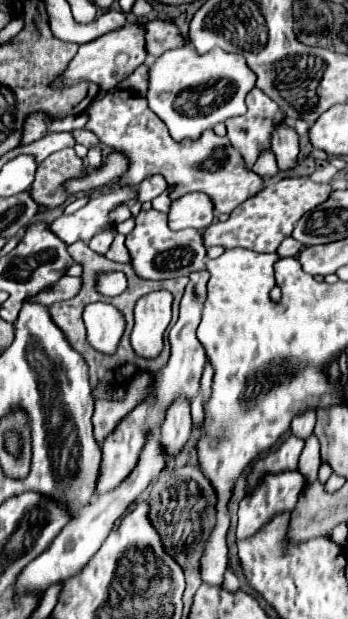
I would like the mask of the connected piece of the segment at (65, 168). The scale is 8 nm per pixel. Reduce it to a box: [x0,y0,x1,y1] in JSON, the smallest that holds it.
[32,148,84,206]

